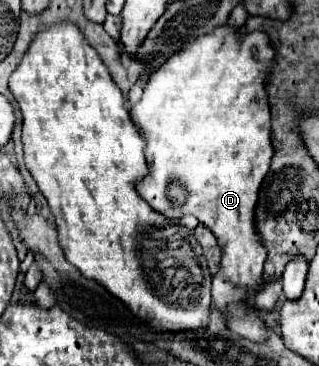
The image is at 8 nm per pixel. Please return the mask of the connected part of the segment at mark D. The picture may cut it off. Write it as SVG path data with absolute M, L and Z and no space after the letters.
M226 22L224 26L216 26L212 34L202 34L196 42L188 42L172 54L168 62L156 68L144 86L140 102L130 110L130 118L146 140L146 162L150 170L148 176L138 182L140 196L166 218L178 220L192 214L200 220L200 224L212 230L222 250L220 270L212 282L212 302L226 318L228 328L252 342L264 342L268 338L266 322L260 318L258 310L250 308L246 302L264 290L266 248L254 224L254 210L260 184L274 156L266 94L266 78L274 60L274 48L262 30L248 34L244 28L236 30Z

